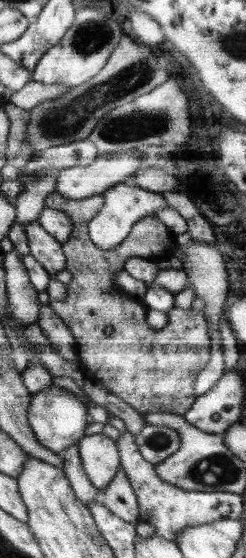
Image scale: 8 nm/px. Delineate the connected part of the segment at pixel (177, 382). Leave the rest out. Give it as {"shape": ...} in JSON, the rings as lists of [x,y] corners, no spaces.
{"shape":[[[57,192],[49,194],[45,198],[45,206],[67,213],[73,223],[73,230],[67,242],[62,243],[62,250],[65,254],[65,269],[72,273],[71,281],[64,286],[64,298],[61,301],[49,302],[57,317],[61,317],[63,323],[71,330],[76,340],[78,358],[81,361],[85,379],[91,383],[105,385],[113,394],[124,399],[139,414],[173,413],[183,416],[193,405],[196,399],[195,381],[197,375],[205,368],[210,361],[210,343],[206,325],[206,317],[203,311],[185,310],[171,308],[167,318],[169,323],[163,329],[153,329],[147,325],[147,308],[137,300],[133,300],[133,307],[129,309],[99,309],[99,307],[123,307],[127,303],[123,292],[103,293],[109,289],[121,287],[115,281],[115,272],[124,269],[125,262],[130,257],[142,256],[143,258],[159,259],[172,250],[173,234],[170,229],[159,221],[154,215],[145,216],[133,224],[129,235],[115,247],[108,250],[101,250],[92,243],[86,226],[96,213],[99,213],[104,204],[102,195],[93,195],[83,199],[69,199],[59,195]]]}

